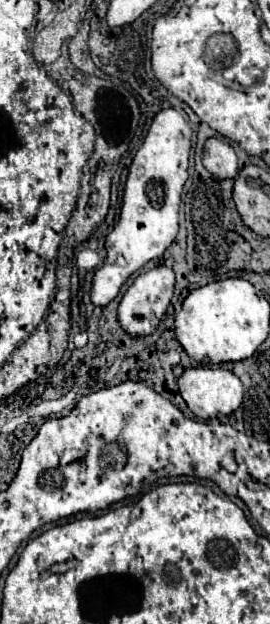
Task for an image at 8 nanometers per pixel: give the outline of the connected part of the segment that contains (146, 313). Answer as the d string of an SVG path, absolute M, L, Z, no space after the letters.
M157 267L151 269L143 275L139 275L133 285L125 291L119 307L117 307L117 319L121 329L125 329L131 337L147 337L151 335L157 325L161 323L165 309L173 297L173 285L175 285L175 275L171 267Z

